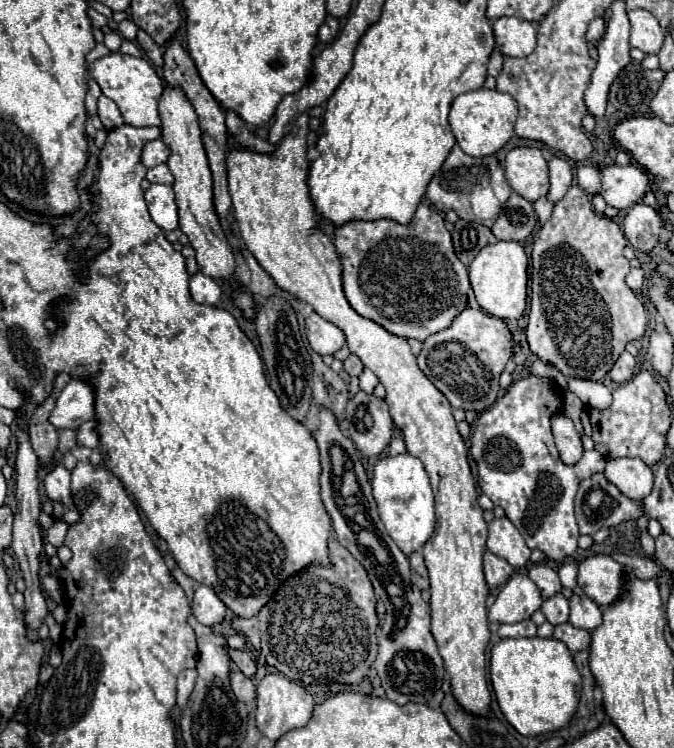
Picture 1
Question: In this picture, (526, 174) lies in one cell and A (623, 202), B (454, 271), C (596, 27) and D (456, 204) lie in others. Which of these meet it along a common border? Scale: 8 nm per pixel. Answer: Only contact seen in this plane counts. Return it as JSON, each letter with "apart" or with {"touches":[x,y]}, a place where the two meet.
{"A":"apart","B":"apart","C":"apart","D":{"touches":[505,177]}}

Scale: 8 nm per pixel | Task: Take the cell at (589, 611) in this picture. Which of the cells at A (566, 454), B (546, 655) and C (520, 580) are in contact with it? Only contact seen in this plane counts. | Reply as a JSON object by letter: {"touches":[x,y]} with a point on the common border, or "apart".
{"A":"apart","B":"apart","C":"apart"}

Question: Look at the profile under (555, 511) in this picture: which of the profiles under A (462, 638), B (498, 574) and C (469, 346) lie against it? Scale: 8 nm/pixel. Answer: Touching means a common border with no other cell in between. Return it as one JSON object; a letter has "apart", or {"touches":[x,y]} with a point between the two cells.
{"A":{"touches":[476,484]},"B":"apart","C":{"touches":[492,404]}}

